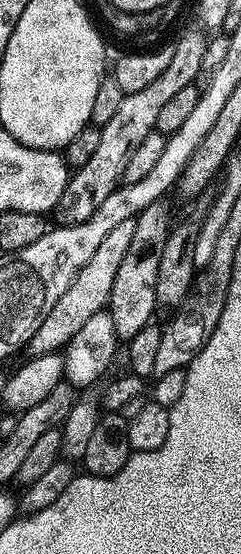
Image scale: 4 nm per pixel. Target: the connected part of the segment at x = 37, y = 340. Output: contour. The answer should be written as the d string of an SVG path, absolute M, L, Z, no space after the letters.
M134 220L121 222L121 226L117 226L109 234L109 238L105 238L105 242L97 246L97 254L93 254L91 261L76 274L69 290L61 294L61 298L57 300L57 306L53 306L45 322L41 322L41 330L33 334L29 348L34 355L40 356L46 352L59 352L66 349L73 334L77 334L77 330L81 330L81 326L85 326L85 322L89 322L93 314L104 311L110 305L113 280L117 278L117 270L120 269L121 262L129 251L129 242L133 242L134 229Z

